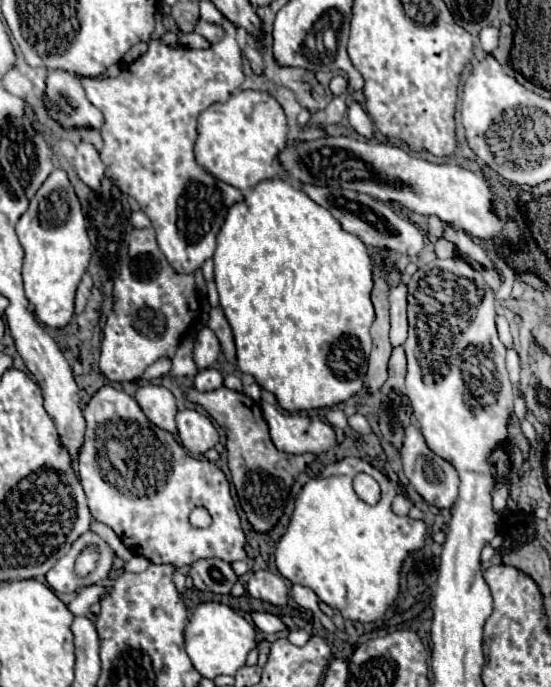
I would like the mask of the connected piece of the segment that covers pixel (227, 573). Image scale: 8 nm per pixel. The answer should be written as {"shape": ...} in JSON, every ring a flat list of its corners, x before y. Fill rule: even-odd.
{"shape":[[199,559,189,567,189,575,197,589,213,593,229,593,237,581,231,563,223,559]]}

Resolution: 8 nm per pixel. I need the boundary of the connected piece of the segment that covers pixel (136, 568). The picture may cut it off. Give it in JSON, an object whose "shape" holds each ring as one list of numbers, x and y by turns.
{"shape":[[133,557,131,561,125,563,125,571,131,571,131,573,141,573,149,567,149,559,145,557]]}

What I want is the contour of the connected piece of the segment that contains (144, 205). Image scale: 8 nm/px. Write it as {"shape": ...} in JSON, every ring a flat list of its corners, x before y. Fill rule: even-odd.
{"shape":[[223,19,223,29,225,37,219,43,211,45,207,51,185,47,173,49,163,45,161,41,151,41,147,53,125,67,119,77,81,79,89,101,105,117,105,125,101,127,101,137,105,143,101,149,101,161,107,167,105,171,123,193,133,195,141,211,149,217,151,227,157,233,157,245,177,273,195,273,197,269,201,269,205,259,213,257,215,235,225,221,225,211,229,205,241,199,241,191,201,171,193,155,193,143,197,137,197,115,205,107,229,99,229,95,235,93,237,87,243,83,243,55,235,39,235,27,227,19]]}

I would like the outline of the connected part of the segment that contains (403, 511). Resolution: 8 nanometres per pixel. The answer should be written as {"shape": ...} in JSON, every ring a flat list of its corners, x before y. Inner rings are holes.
{"shape":[[397,495,393,501,393,513,405,517,405,515,409,515,409,509,411,509,411,501,405,499,403,495]]}

